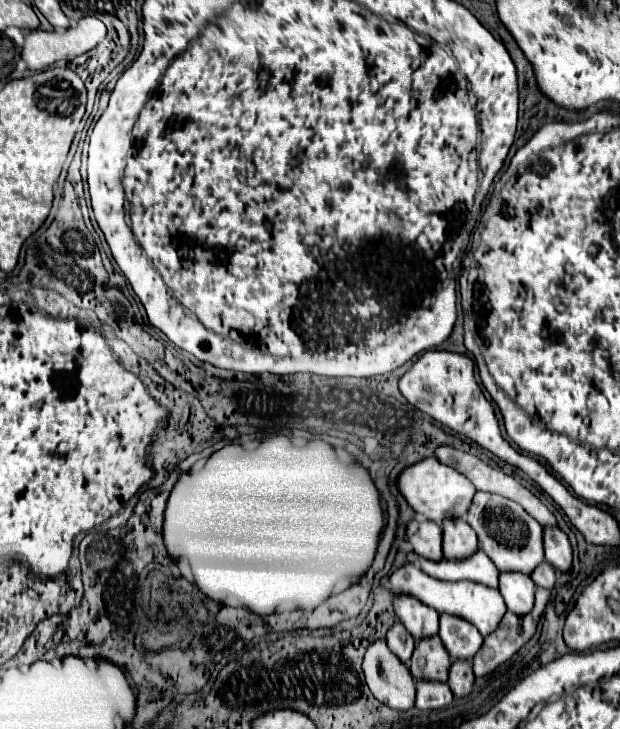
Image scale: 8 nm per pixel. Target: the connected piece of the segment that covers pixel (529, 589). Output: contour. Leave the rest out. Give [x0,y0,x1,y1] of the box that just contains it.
[499,572,535,614]

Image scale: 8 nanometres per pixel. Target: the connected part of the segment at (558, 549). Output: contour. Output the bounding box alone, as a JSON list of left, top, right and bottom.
[543,528,571,570]

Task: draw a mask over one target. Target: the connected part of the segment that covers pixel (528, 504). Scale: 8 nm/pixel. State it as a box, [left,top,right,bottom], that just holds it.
[435,446,557,526]

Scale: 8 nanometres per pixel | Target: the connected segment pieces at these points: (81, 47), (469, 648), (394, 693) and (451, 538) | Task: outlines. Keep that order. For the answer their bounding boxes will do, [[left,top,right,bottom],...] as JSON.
[[21,16,107,72],[439,616,483,660],[363,638,415,710],[443,520,477,560]]

